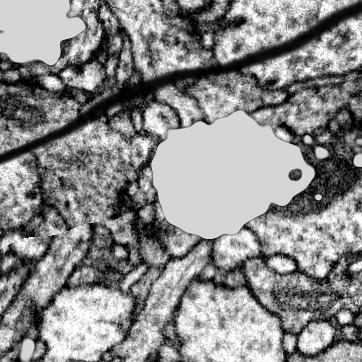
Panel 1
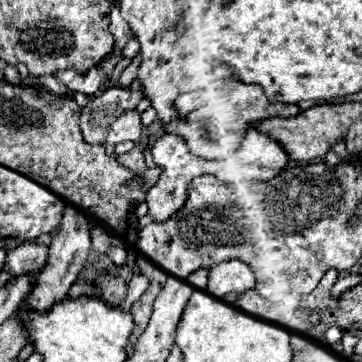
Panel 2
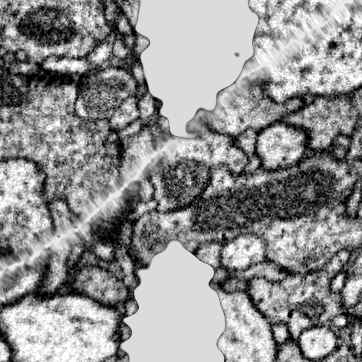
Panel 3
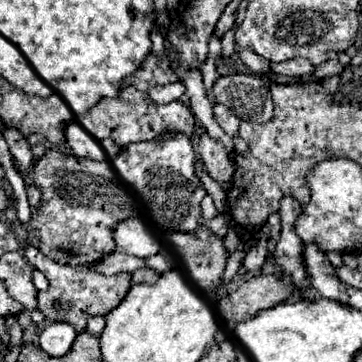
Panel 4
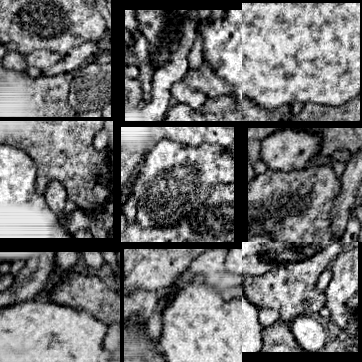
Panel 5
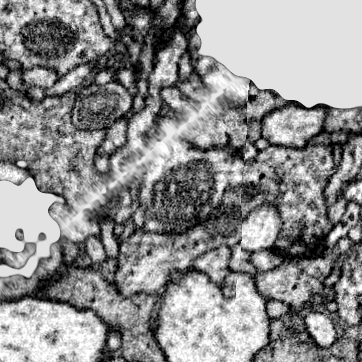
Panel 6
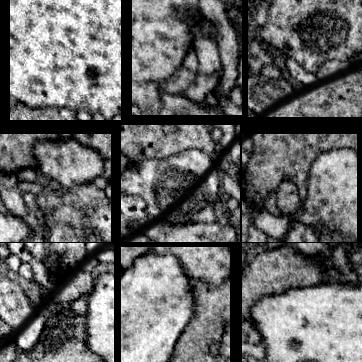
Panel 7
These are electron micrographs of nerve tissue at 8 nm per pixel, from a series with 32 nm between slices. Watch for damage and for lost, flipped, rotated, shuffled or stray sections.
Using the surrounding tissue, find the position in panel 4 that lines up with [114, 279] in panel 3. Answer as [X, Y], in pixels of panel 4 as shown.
[238, 292]

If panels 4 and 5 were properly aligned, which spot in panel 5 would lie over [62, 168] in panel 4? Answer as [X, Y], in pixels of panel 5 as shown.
[315, 183]

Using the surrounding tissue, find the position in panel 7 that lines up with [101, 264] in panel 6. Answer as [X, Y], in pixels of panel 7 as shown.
[255, 247]

